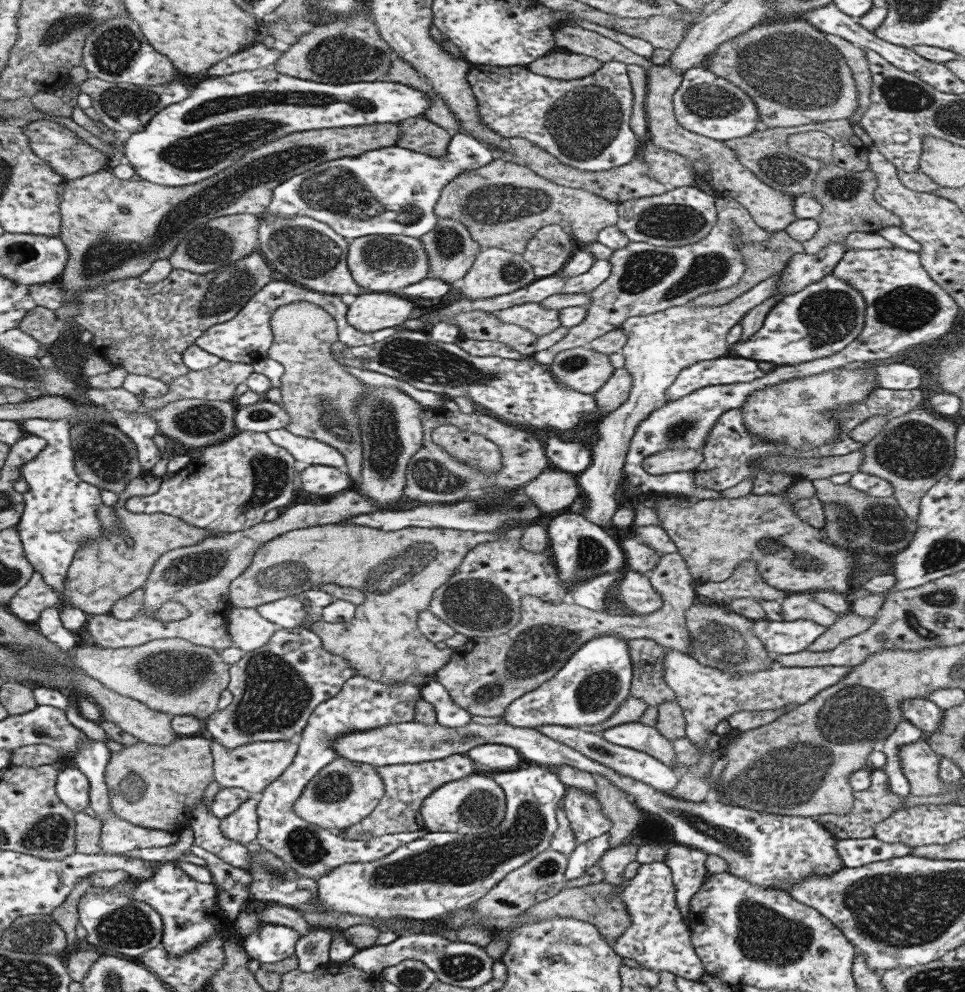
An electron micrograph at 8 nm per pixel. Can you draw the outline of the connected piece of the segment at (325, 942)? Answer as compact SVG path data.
M313 928L296 942L297 969L302 972L312 972L314 969L331 962L329 957L331 944L332 933L330 929Z

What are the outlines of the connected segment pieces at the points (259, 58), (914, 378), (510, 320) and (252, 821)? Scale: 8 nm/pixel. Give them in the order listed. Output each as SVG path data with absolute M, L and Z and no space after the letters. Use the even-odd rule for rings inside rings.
M263 42L254 44L252 47L241 50L236 54L232 54L224 60L220 60L208 68L205 72L206 77L226 76L234 72L248 72L264 67L272 67L277 58L282 56L284 51L278 50L275 46L270 48Z
M888 363L874 368L874 373L878 387L889 390L916 390L922 382L922 374L915 364Z
M528 302L487 313L496 315L504 324L522 326L536 337L546 336L546 334L554 332L556 328L561 326L559 311L548 310L541 306L539 302Z
M250 797L240 808L234 810L232 815L221 820L220 830L224 838L234 840L244 847L257 838L259 824L256 805L258 805L258 800L259 797Z

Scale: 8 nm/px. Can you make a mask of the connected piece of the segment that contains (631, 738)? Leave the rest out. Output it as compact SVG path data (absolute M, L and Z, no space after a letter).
M640 721L631 722L607 728L600 735L612 744L633 748L657 758L672 770L676 770L679 776L689 771L689 765L677 766L672 741L658 732L655 726L646 726Z

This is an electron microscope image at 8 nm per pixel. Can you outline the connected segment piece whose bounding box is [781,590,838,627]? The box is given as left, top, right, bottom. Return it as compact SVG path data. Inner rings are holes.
M813 590L806 593L791 593L781 600L782 614L786 621L811 620L829 627L838 615L813 599Z

